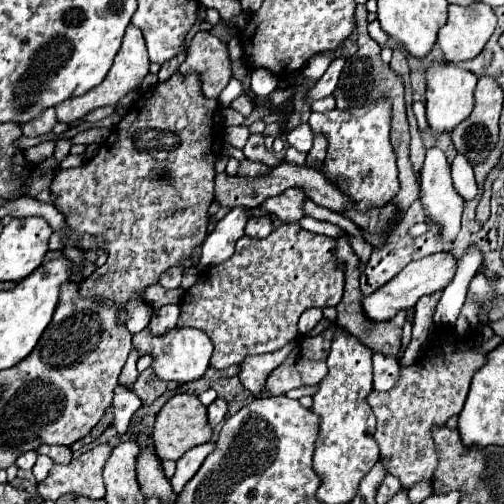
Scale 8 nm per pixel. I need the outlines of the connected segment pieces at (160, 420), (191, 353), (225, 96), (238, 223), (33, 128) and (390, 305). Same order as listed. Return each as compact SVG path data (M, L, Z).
M174 395L172 399L168 399L160 409L160 413L156 415L156 423L152 431L156 455L160 459L172 459L172 461L178 461L194 445L206 443L210 435L212 435L212 429L206 419L206 407L200 403L196 395Z
M148 329L140 331L138 335L132 337L132 345L138 347L140 355L152 353L154 355L154 373L164 379L164 381L176 381L176 383L188 383L204 377L204 373L210 367L210 357L212 357L212 341L208 339L206 333L198 329L172 329L166 335L152 337Z
M230 79L228 83L228 87L222 91L222 95L218 97L218 101L220 101L220 105L222 107L230 107L230 103L236 99L236 97L240 97L240 95L248 95L250 91L246 91L244 89L244 85L242 85L242 81L238 81L238 79Z
M246 207L230 209L230 213L224 219L220 219L216 229L208 235L206 243L202 245L202 253L196 261L196 267L204 269L228 261L234 253L236 241L244 235L244 225L248 217L250 213Z
M46 109L38 119L34 119L34 121L30 121L30 123L22 125L22 133L24 133L26 137L48 135L48 133L52 133L52 129L54 129L56 123L58 123L58 121L56 121L54 109Z
M436 253L436 255L428 255L424 259L418 261L410 261L396 277L392 277L384 287L380 287L378 291L374 291L372 295L364 297L362 305L364 305L364 313L374 319L374 321L386 321L390 317L396 315L396 311L400 309L410 309L414 307L414 303L424 297L424 295L432 295L436 291L442 291L448 287L448 283L452 281L456 271L456 259L452 253Z

